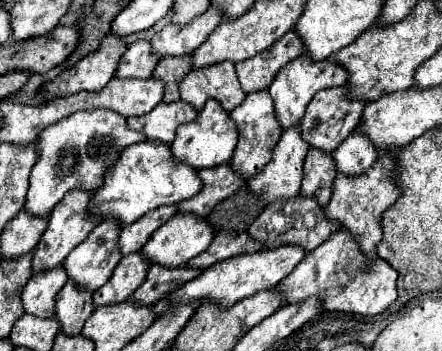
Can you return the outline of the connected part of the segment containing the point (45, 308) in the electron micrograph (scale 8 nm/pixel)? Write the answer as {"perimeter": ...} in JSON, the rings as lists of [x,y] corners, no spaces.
{"perimeter":[[[64,268],[48,270],[48,274],[34,274],[28,284],[22,288],[22,308],[26,314],[38,318],[52,318],[54,316],[54,298],[60,288],[66,284]]]}

